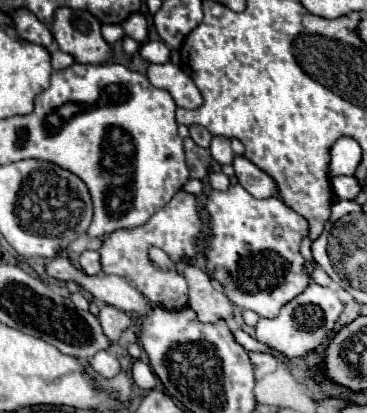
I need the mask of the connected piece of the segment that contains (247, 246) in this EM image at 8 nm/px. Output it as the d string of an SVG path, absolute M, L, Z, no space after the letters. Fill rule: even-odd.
M231 184L225 192L209 190L205 210L211 230L205 252L209 276L221 284L235 308L253 310L259 318L275 318L309 284L305 260L299 252L301 240L307 236L307 220L283 204L279 196L257 200L241 184ZM275 226L283 230L281 238L273 236Z

